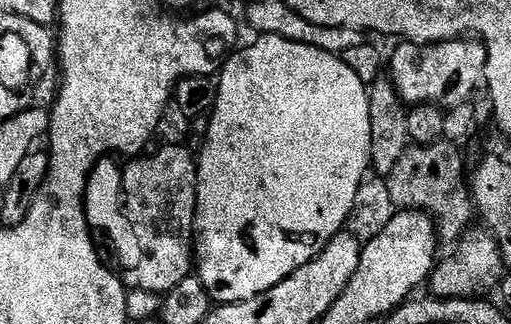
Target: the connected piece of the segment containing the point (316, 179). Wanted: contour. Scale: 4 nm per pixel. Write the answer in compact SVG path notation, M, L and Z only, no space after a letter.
M266 34L255 39L248 47L237 49L223 63L218 74L216 87L216 107L207 119L208 132L204 144L198 151L196 167L196 229L194 231L194 274L200 279L211 301L216 304L245 302L286 280L290 272L302 268L314 256L326 248L326 244L336 234L349 225L354 208L354 200L364 177L369 173L372 161L370 148L370 100L368 86L358 78L353 69L348 68L341 55L331 54L314 48L310 44L298 44L282 36Z

